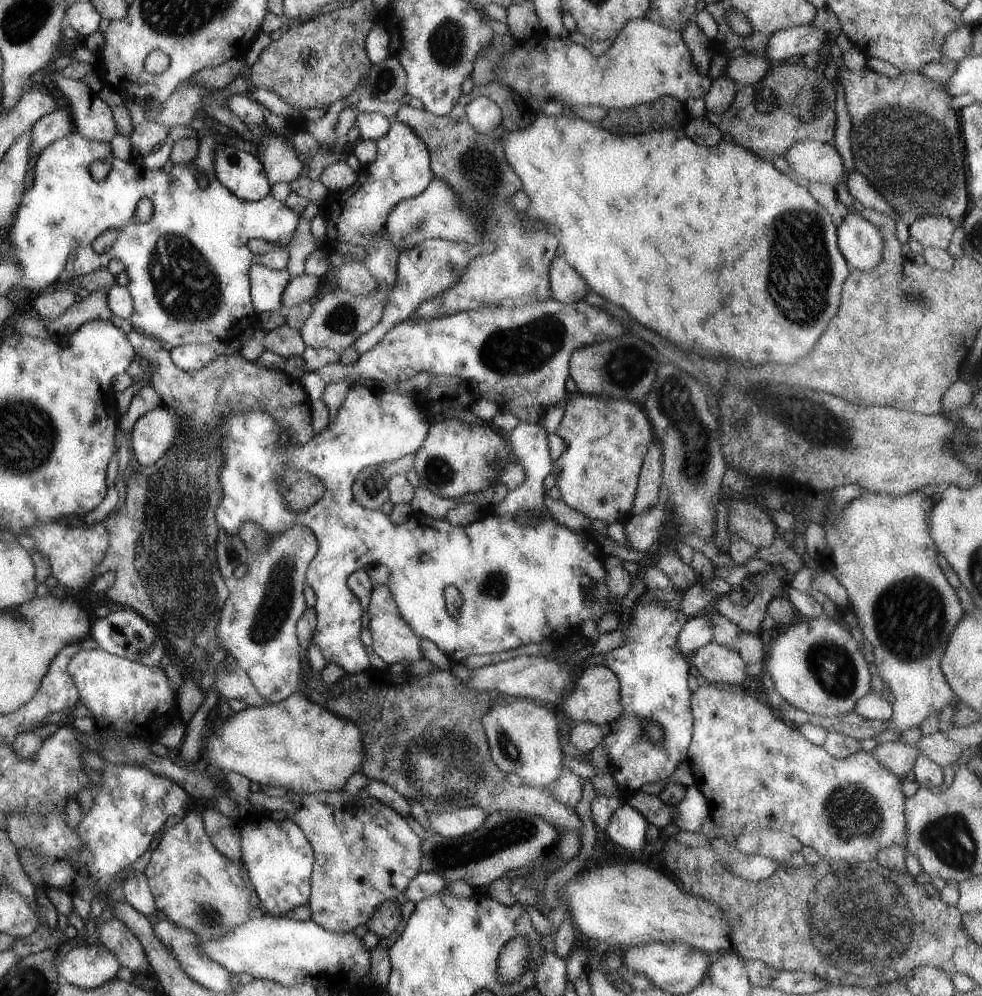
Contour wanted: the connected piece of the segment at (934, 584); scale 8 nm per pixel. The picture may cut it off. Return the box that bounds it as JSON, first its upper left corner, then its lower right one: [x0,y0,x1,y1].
[819,489,964,734]

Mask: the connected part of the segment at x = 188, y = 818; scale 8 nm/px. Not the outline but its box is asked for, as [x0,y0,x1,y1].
[143,807,256,940]

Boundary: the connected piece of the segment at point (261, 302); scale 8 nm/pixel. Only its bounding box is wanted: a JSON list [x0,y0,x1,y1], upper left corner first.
[248,263,292,314]

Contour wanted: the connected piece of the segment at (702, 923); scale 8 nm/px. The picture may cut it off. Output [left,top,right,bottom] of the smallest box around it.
[557,862,732,958]

